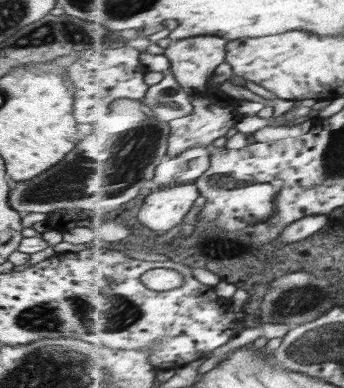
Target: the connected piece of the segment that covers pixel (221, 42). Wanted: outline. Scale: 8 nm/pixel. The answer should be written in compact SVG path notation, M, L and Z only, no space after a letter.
M193 36L171 42L164 51L169 57L173 76L184 86L190 98L197 93L205 93L209 86L207 80L213 78L217 68L225 62L227 56L227 40L219 36Z

